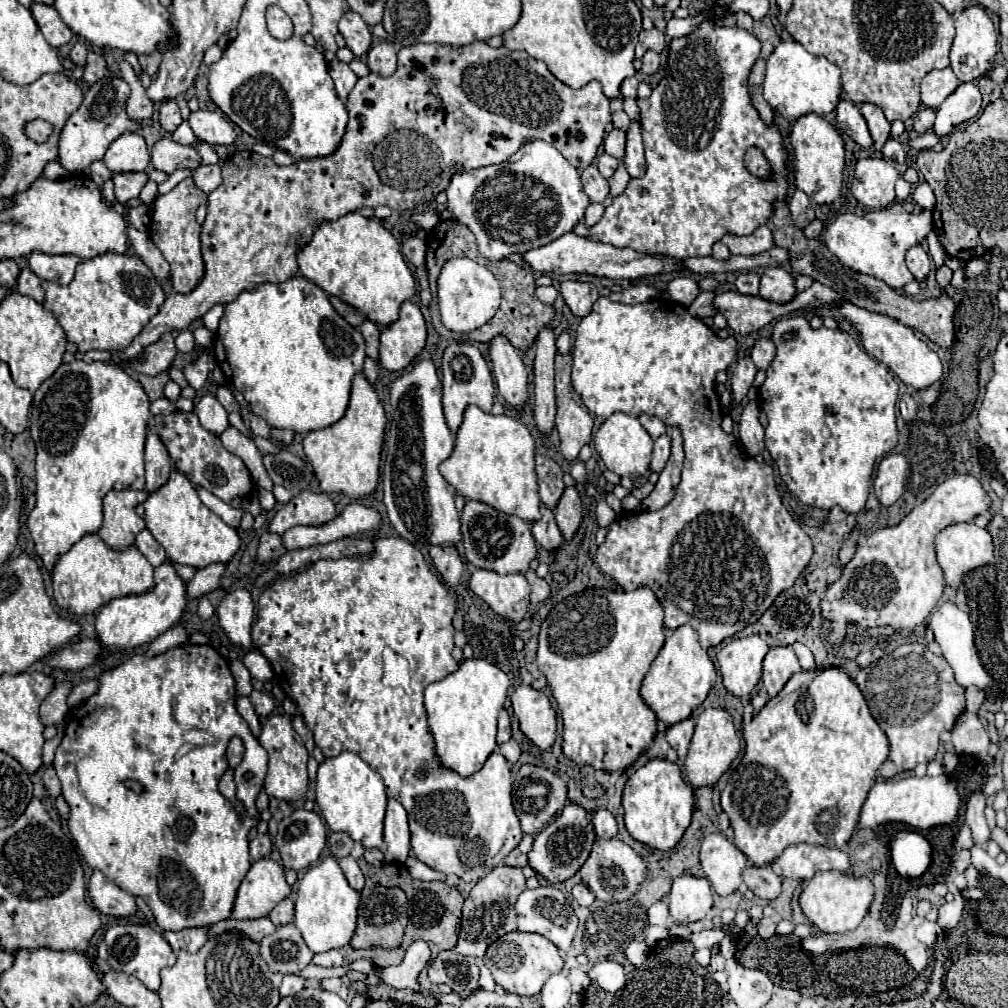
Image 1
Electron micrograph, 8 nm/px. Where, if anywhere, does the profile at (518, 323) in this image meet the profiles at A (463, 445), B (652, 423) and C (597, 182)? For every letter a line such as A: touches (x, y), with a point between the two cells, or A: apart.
A: apart
B: apart
C: apart

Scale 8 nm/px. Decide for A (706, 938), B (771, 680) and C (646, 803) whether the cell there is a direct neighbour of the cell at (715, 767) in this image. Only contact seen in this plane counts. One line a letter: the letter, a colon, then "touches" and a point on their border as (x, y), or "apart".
A: apart
B: apart
C: touches (685, 777)

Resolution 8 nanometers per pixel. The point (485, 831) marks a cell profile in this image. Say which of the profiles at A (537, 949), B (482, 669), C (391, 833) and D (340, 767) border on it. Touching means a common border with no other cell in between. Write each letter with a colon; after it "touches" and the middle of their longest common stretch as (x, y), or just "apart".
A: apart
B: touches (433, 735)
C: touches (407, 821)
D: touches (367, 764)

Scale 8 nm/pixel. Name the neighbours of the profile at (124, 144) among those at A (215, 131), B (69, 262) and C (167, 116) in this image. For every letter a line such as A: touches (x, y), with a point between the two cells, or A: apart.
A: apart
B: apart
C: apart

